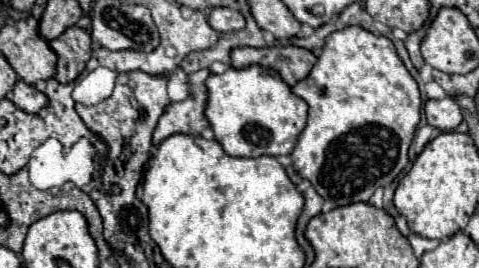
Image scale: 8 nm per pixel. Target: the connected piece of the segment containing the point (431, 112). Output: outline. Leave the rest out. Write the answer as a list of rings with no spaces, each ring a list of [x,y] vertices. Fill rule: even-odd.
[[[452,97],[440,99],[440,101],[426,101],[424,105],[426,121],[432,127],[438,127],[442,131],[454,131],[462,123],[462,111],[458,103]]]

